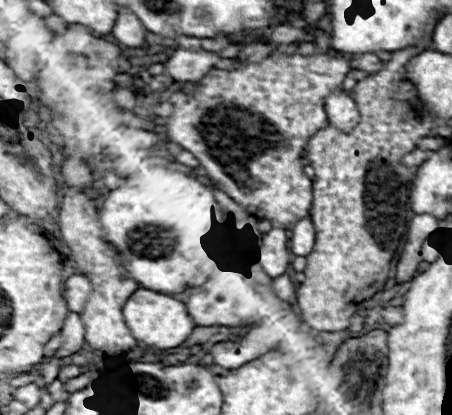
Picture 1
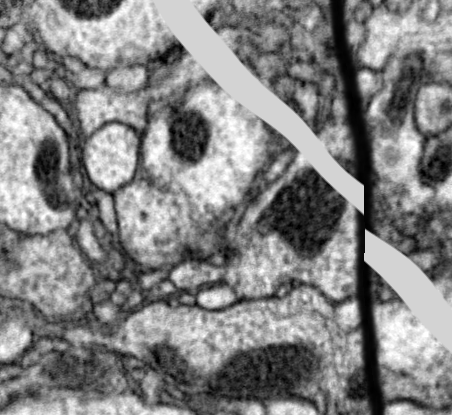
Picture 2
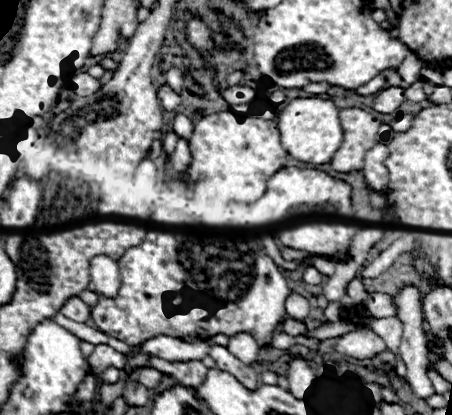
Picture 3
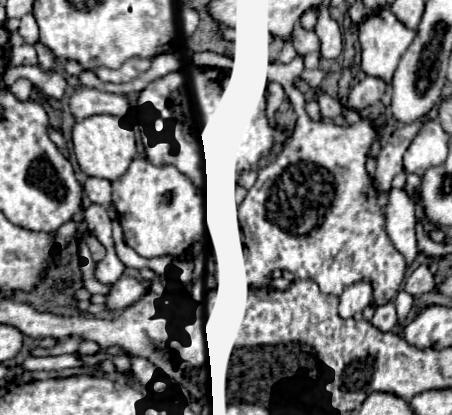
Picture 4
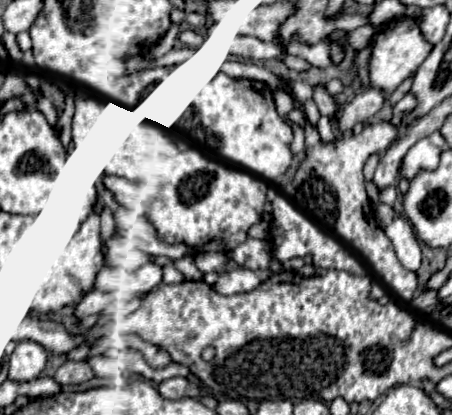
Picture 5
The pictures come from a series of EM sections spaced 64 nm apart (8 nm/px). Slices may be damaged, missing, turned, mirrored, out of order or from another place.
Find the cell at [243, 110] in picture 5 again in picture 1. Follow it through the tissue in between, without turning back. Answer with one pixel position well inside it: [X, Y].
[170, 228]

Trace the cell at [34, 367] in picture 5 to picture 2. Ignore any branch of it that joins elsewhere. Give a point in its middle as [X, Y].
[13, 339]

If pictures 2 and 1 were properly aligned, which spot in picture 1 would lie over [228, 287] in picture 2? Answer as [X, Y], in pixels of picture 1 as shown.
[293, 222]

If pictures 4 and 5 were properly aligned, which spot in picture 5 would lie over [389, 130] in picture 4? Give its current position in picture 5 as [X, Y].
[385, 141]

